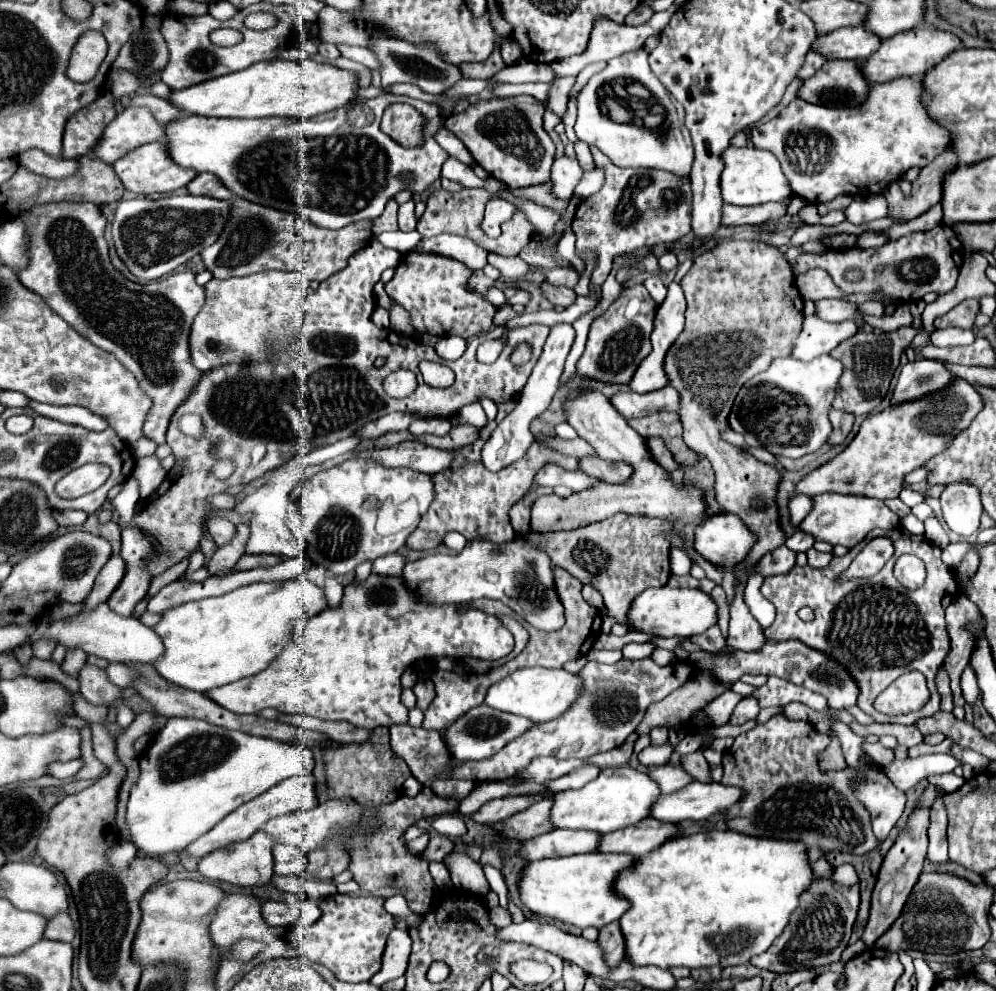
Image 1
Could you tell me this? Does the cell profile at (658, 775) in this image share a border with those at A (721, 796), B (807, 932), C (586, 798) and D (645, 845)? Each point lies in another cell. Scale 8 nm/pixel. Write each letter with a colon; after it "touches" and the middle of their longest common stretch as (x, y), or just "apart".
A: touches (677, 789)
B: apart
C: touches (655, 783)
D: apart

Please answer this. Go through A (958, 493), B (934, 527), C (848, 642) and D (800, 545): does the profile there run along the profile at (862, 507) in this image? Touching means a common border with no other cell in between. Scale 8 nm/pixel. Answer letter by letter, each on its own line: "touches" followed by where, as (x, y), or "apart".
A: apart
B: apart
C: touches (891, 529)
D: touches (806, 533)

